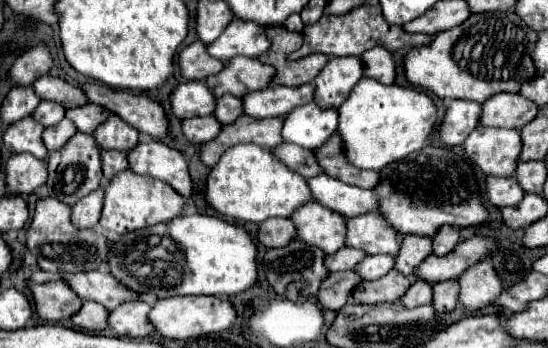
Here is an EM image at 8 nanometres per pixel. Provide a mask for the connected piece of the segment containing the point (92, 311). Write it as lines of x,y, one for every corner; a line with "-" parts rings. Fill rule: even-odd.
83,302
81,310
71,316
71,322
75,328
83,332
101,332
107,328
107,316
109,312
97,304
97,302

